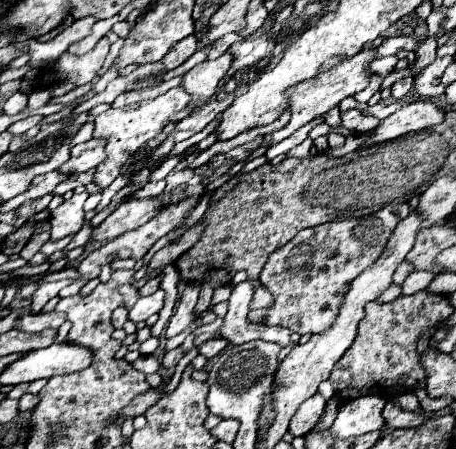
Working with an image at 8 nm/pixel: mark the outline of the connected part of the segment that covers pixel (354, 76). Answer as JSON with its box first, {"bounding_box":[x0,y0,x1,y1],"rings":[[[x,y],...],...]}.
{"bounding_box":[261,48,375,148],"rings":[[[371,48],[371,50],[361,50],[361,54],[357,54],[357,56],[349,58],[349,60],[345,60],[343,64],[339,64],[339,66],[335,66],[335,68],[331,68],[331,70],[327,70],[327,72],[323,72],[323,74],[311,78],[311,80],[299,82],[297,86],[291,86],[291,88],[289,88],[289,106],[285,108],[285,112],[291,114],[291,120],[289,120],[283,128],[271,132],[271,140],[263,138],[261,148],[279,144],[281,140],[289,138],[295,130],[299,130],[301,126],[305,126],[307,122],[311,122],[315,116],[325,114],[325,112],[329,112],[331,108],[339,106],[339,102],[341,102],[343,98],[353,96],[355,92],[361,92],[361,90],[367,86],[369,76],[371,76],[371,74],[365,70],[365,64],[371,62],[373,58],[375,58],[375,50],[373,50],[373,48]]]}

